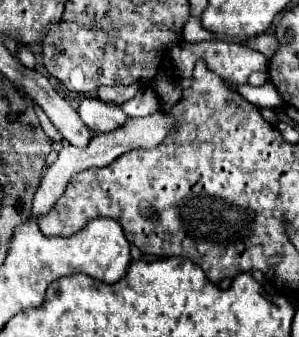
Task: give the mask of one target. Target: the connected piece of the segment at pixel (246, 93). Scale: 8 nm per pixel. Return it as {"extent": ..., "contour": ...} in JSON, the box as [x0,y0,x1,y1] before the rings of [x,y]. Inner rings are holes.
{"extent":[225,81,282,108],"contour":[[[225,81],[226,85],[240,92],[248,102],[252,102],[254,106],[258,108],[280,108],[282,106],[282,98],[278,94],[278,90],[272,86],[272,84],[264,84],[260,88],[254,88],[250,84],[244,84],[242,86],[237,86],[229,81]]]}

